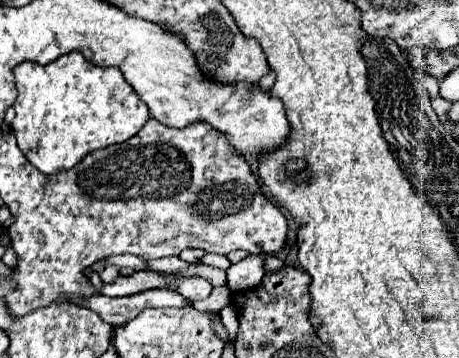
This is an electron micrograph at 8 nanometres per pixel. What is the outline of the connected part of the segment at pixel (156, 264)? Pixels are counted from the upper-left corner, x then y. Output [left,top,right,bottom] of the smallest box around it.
[147,257,203,273]

